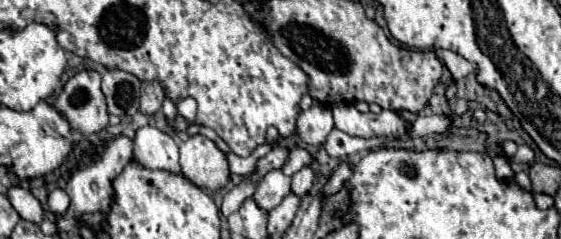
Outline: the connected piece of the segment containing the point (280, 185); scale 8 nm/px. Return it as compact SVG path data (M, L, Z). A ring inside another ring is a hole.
M281 170L267 172L253 194L255 202L265 210L273 210L291 192L289 184L291 178L287 178Z

